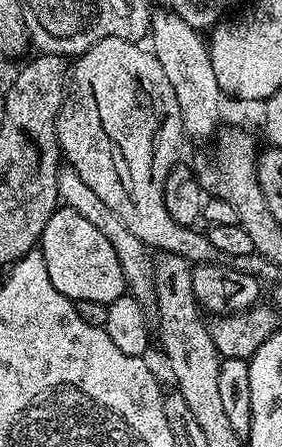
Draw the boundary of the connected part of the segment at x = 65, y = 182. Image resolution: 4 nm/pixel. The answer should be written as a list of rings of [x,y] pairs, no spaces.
[[[63,164],[58,170],[58,200],[65,208],[84,215],[84,219],[88,219],[88,223],[92,223],[92,227],[96,227],[96,231],[100,231],[100,235],[104,235],[104,239],[112,243],[112,251],[116,251],[116,259],[120,259],[129,296],[135,297],[144,307],[153,306],[156,265],[153,260],[150,262],[151,254],[148,252],[148,247],[143,241],[136,239],[136,235],[132,235],[128,227],[124,227],[120,215],[116,215],[112,207],[107,207],[104,199],[99,199],[96,191],[92,191],[92,187],[88,187],[88,183],[84,183],[84,179],[80,179],[74,168],[67,164]]]

